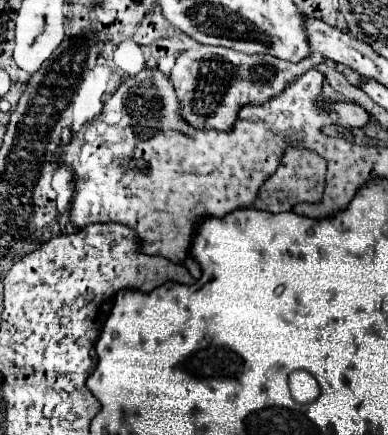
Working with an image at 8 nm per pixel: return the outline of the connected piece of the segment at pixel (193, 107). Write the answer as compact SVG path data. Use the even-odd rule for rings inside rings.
M203 44L197 50L187 50L177 58L171 70L171 80L181 100L181 114L185 120L197 128L229 130L237 120L241 106L249 102L261 104L271 96L277 96L285 88L285 82L321 62L323 56L317 54L311 54L309 60L293 64L289 60L277 60L275 56L249 56L243 52L231 52L229 48Z

